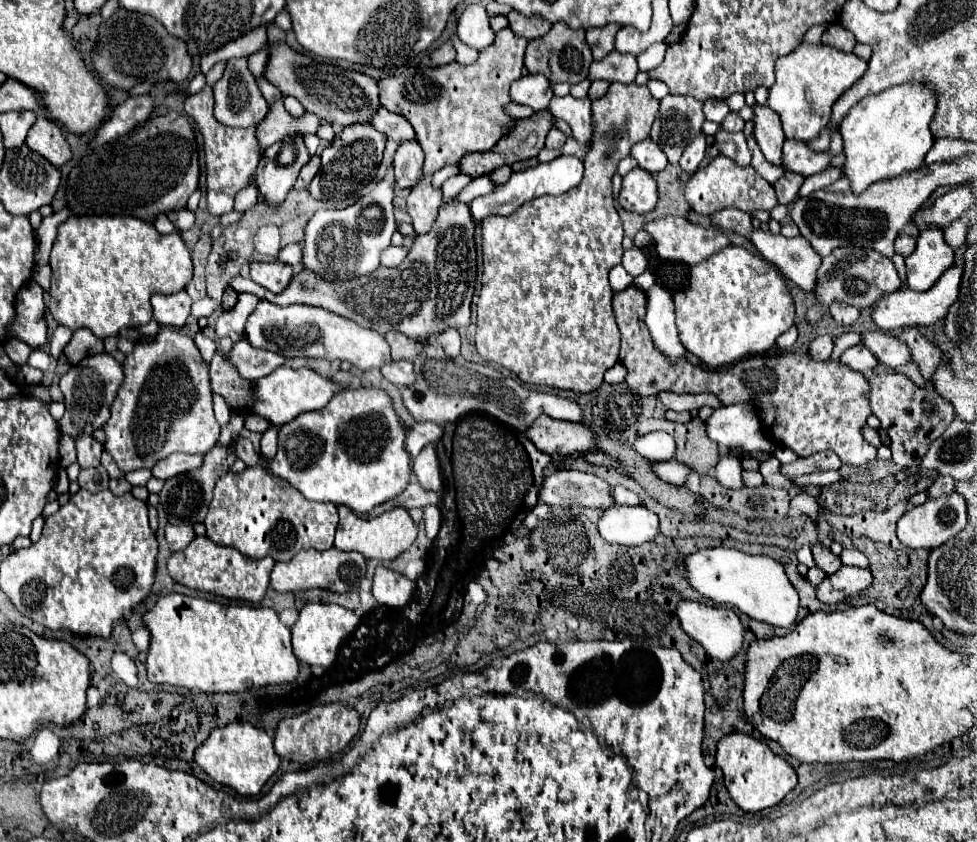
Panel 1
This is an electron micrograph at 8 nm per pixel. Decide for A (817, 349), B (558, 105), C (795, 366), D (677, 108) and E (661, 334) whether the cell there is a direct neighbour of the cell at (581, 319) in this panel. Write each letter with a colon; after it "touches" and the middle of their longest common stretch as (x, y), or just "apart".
A: apart
B: touches (591, 122)
C: touches (617, 326)
D: touches (654, 118)
E: apart

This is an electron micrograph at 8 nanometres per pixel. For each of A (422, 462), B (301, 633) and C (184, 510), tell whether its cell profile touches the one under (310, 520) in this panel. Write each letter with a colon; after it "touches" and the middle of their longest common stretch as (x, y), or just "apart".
A: apart
B: apart
C: touches (212, 495)

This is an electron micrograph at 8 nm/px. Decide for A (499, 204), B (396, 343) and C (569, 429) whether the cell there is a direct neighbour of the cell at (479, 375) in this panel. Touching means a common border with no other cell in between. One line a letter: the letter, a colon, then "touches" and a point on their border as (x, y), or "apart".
A: apart
B: touches (417, 354)
C: touches (558, 419)

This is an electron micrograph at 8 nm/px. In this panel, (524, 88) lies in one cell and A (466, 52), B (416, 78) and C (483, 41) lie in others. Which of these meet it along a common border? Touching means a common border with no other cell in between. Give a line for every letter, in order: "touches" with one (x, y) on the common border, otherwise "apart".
A: apart
B: touches (509, 87)
C: apart

